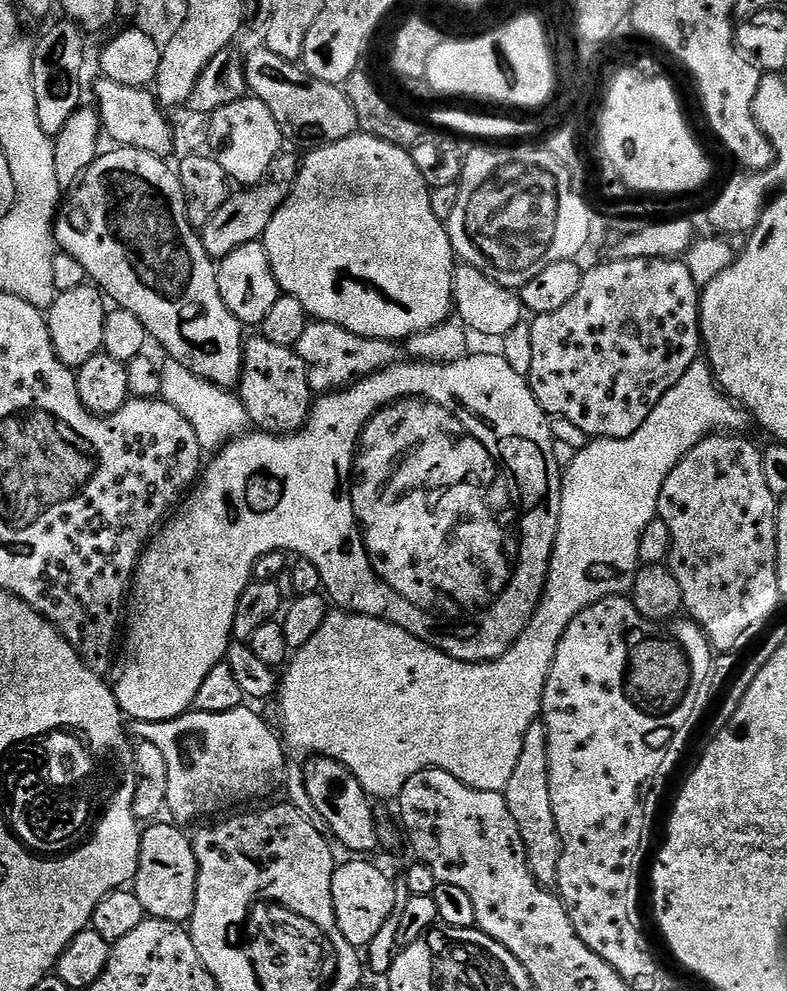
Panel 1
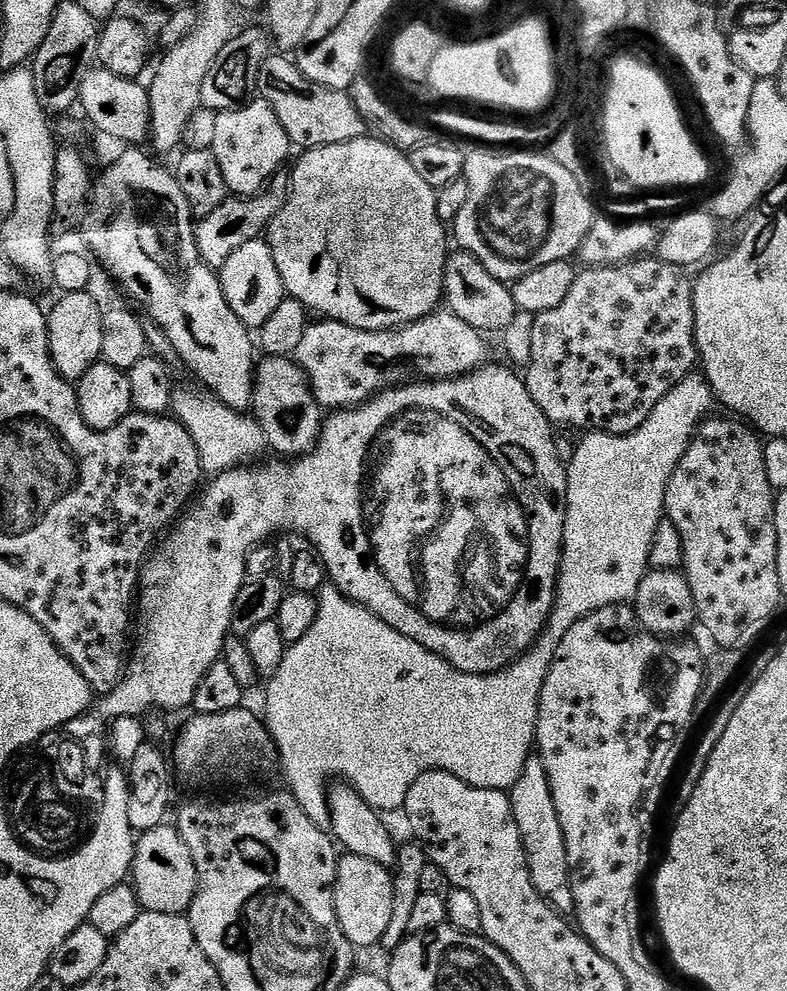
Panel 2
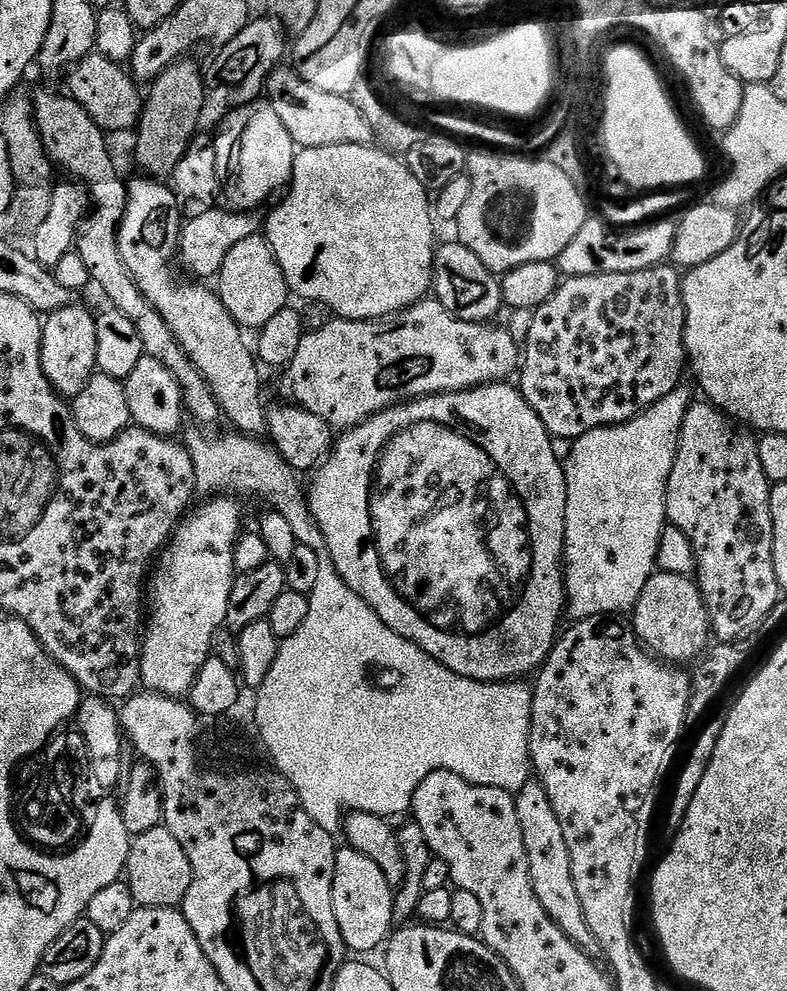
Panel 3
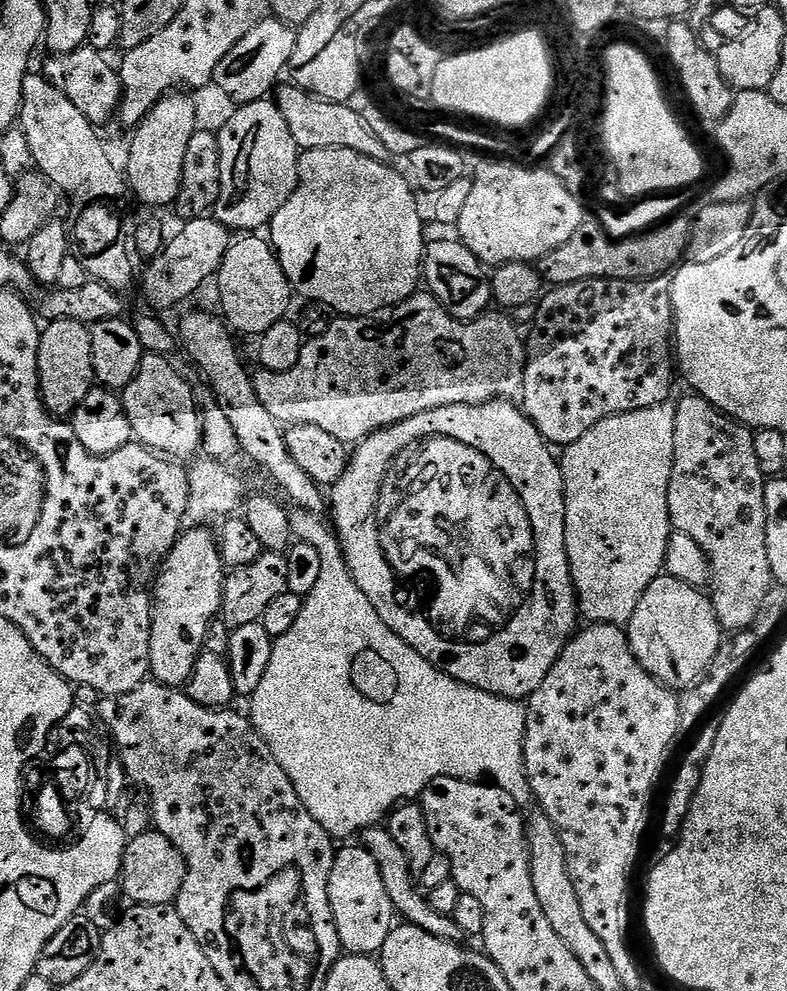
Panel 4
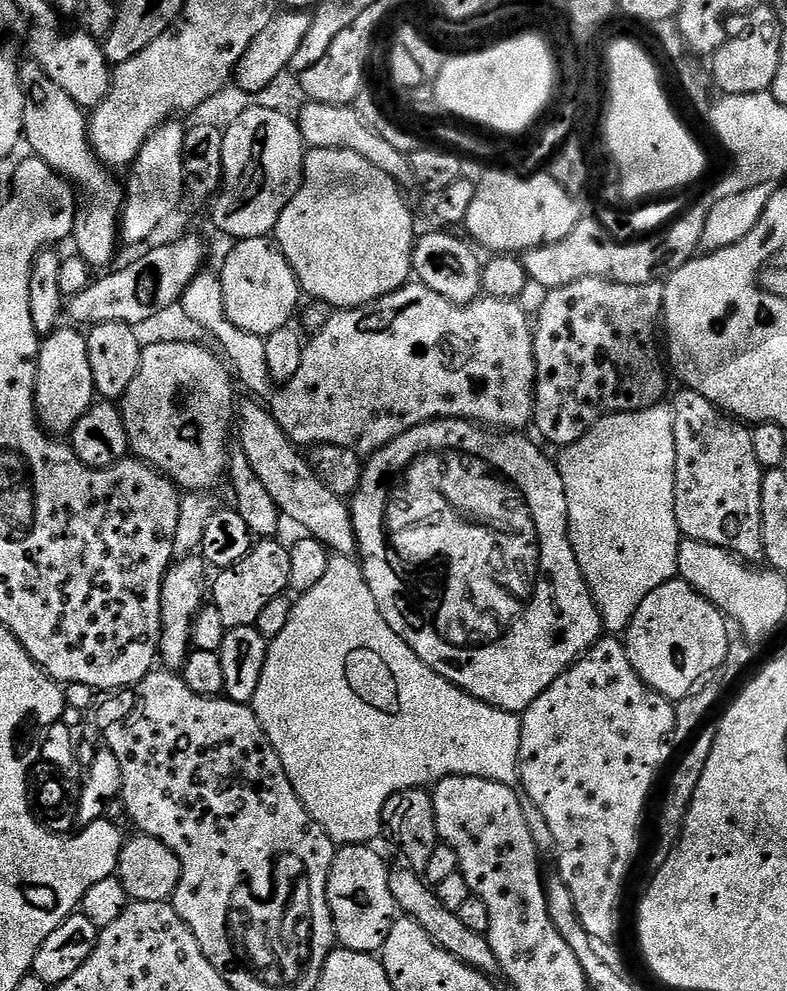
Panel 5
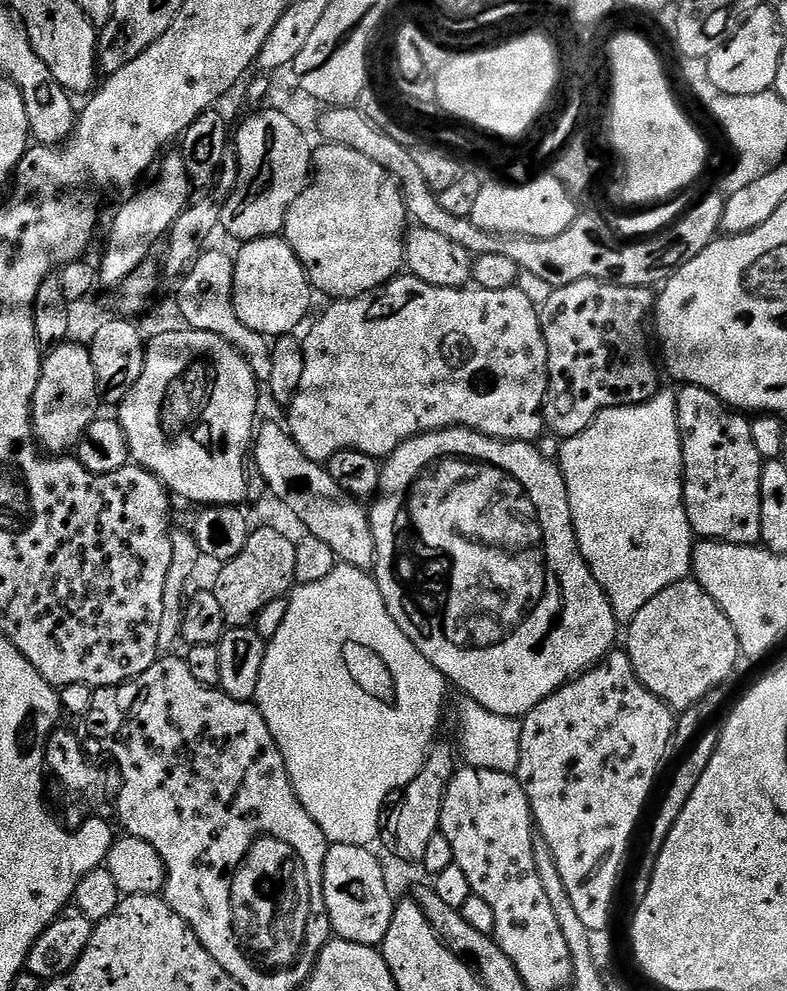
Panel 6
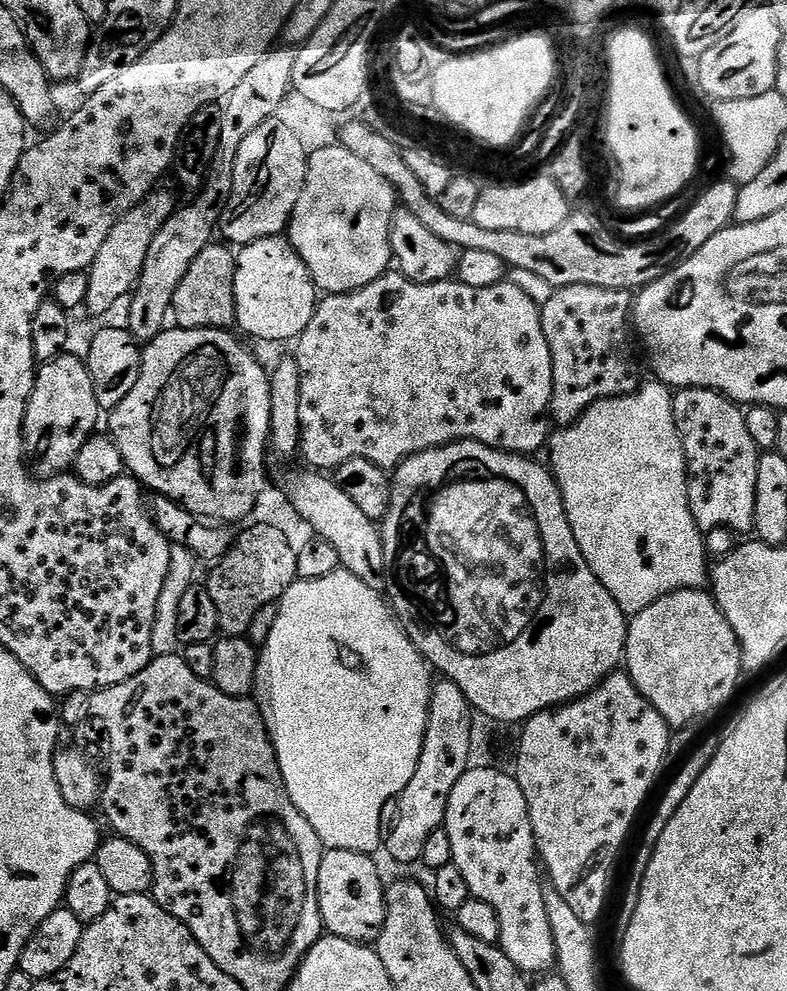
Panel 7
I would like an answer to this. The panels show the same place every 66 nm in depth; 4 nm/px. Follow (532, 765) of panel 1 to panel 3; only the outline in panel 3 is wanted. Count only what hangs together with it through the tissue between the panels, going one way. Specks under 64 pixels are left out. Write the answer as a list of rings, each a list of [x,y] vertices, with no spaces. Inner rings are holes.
[[[529,779],[527,786],[515,793],[518,810],[518,826],[522,826],[522,842],[526,846],[526,858],[530,866],[530,882],[542,910],[560,927],[562,934],[570,938],[583,952],[596,958],[601,955],[598,938],[586,922],[582,910],[582,901],[578,898],[578,889],[574,887],[574,870],[570,870],[570,850],[566,850],[566,838],[562,835],[562,825],[558,823],[558,814],[550,806],[550,798],[539,779]]]

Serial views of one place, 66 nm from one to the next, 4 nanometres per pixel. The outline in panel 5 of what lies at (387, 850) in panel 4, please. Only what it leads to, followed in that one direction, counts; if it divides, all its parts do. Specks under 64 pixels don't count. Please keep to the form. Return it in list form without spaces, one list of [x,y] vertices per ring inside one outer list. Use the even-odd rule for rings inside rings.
[[[401,866],[400,869],[393,871],[390,875],[390,890],[396,899],[396,907],[407,919],[418,922],[426,934],[438,946],[442,946],[454,958],[458,958],[463,964],[469,964],[479,972],[485,974],[496,974],[500,972],[498,958],[494,958],[494,950],[490,950],[490,942],[487,935],[482,932],[470,930],[462,922],[459,912],[446,910],[438,898],[435,887],[429,885],[428,881],[421,878],[407,866]]]

